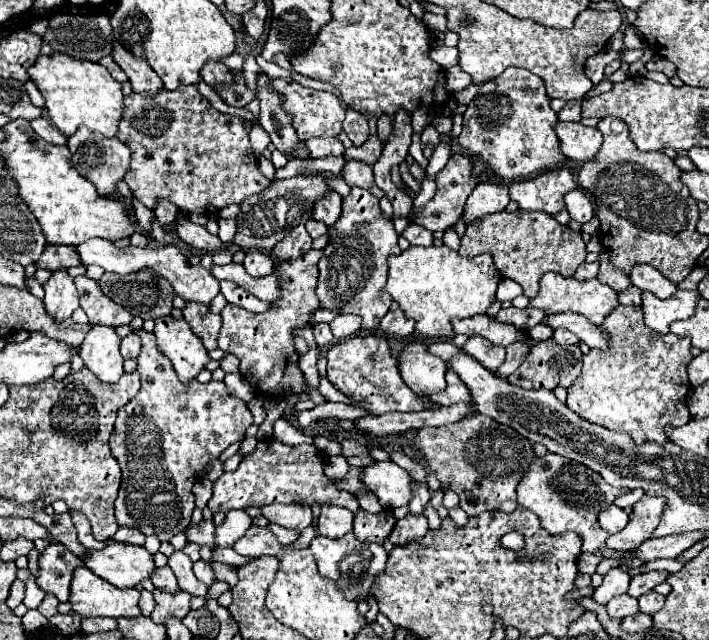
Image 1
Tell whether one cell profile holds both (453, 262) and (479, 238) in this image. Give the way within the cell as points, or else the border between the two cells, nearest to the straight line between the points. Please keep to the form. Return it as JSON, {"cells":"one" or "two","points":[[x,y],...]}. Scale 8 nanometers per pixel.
{"cells":"two","points":[[458,251],[462,256],[465,257],[479,256],[483,253],[491,254],[494,264],[498,267],[499,273],[503,277]]}

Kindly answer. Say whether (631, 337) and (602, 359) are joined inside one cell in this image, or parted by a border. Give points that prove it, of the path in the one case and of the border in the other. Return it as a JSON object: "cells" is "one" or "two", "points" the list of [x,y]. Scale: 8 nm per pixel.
{"cells":"one","points":[[617,345]]}

